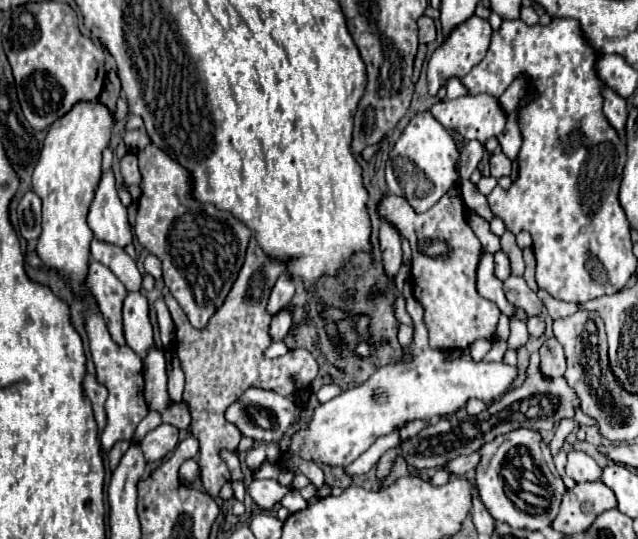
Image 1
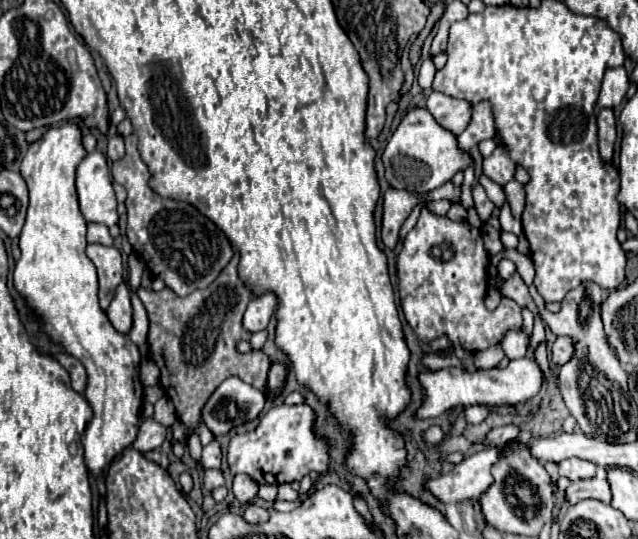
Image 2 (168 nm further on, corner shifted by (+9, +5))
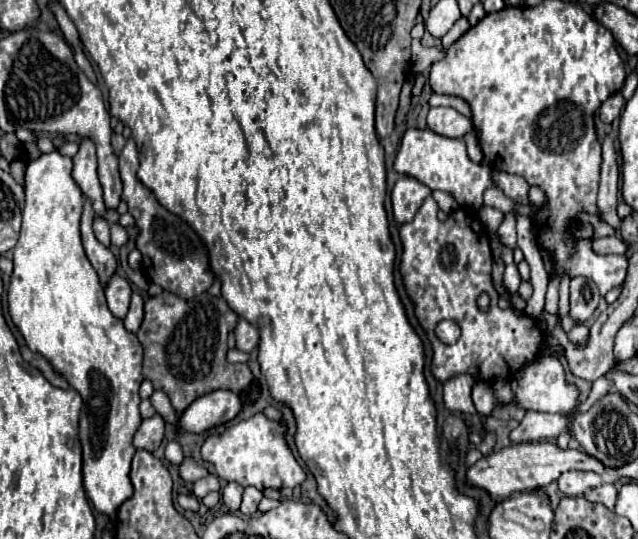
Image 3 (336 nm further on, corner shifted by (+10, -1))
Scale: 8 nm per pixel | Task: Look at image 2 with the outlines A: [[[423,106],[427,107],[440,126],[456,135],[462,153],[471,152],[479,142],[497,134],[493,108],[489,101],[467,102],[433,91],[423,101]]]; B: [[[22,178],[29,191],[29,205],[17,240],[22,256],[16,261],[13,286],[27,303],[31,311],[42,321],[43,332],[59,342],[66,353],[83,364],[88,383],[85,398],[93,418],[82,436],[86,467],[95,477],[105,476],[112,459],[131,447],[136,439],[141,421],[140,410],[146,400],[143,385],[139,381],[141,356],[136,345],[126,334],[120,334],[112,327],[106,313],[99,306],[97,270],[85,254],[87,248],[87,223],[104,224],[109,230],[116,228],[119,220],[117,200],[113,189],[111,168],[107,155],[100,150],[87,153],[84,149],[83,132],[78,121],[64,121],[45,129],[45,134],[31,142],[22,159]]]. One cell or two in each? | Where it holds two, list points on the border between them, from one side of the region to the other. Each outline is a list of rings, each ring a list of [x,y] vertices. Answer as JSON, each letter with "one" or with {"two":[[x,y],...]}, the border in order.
{"A":{"two":[[474,102],[469,123],[456,136]]},"B":{"two":[[87,153],[77,165],[74,180],[79,211],[87,222]]}}

